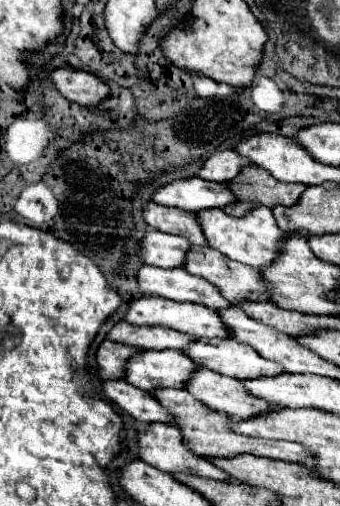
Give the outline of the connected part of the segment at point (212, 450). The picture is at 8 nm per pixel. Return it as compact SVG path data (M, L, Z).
M162 388L162 392L154 392L156 400L168 408L176 416L176 424L180 432L184 434L184 444L194 448L200 456L206 458L234 458L238 454L254 454L254 456L268 456L274 460L288 460L306 464L308 458L314 456L312 450L306 450L304 446L296 442L274 442L274 440L262 440L252 436L242 436L232 430L232 418L224 416L212 408L208 408L204 402L196 400L188 390L176 390L176 388Z

